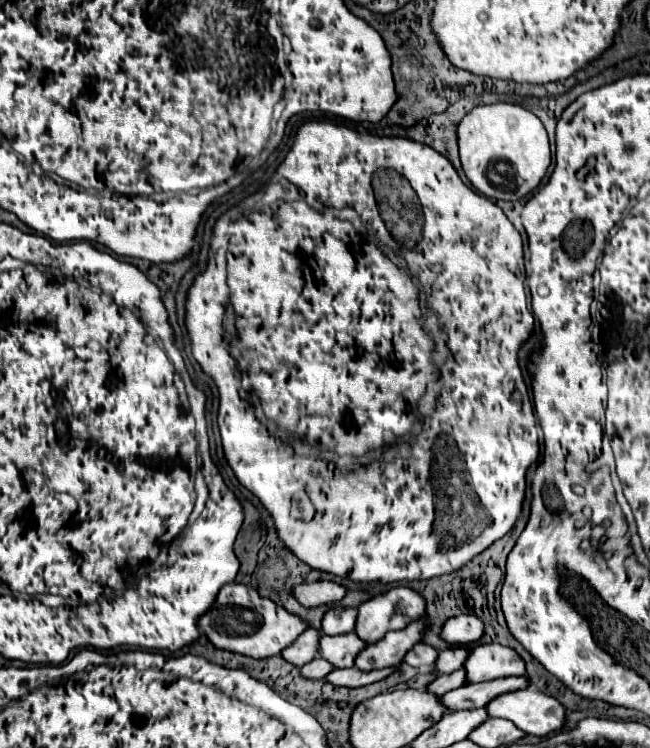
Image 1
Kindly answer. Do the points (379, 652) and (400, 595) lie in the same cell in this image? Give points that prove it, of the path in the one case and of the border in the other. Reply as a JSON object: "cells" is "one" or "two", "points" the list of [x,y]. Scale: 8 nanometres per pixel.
{"cells":"two","points":[[367,644],[374,644],[381,640],[381,638],[384,638],[387,632],[402,630],[412,623],[413,620],[425,616]]}

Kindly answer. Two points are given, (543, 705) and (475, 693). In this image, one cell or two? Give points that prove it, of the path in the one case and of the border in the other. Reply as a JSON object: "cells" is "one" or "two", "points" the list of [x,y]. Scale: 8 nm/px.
{"cells":"two","points":[[486,707],[487,704],[489,704],[491,700],[497,698],[497,696],[502,696],[503,694],[508,694],[509,692],[526,690],[530,687]]}

